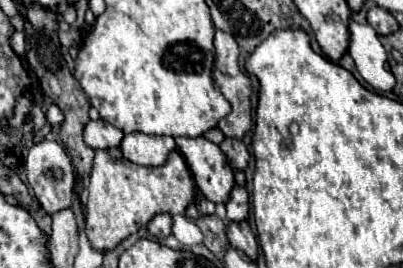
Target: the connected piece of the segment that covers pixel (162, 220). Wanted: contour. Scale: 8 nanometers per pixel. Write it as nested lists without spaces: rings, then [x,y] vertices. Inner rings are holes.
[[[157,214],[153,216],[153,220],[149,222],[149,232],[157,238],[167,238],[171,234],[171,224],[173,224],[173,218],[169,214]]]

